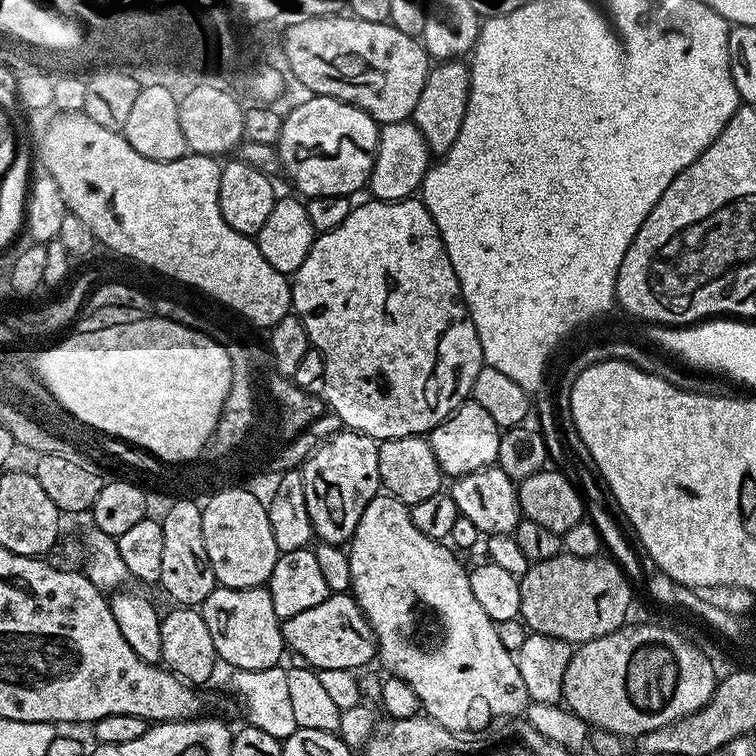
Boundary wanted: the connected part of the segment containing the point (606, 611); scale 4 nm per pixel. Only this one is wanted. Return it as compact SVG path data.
M561 554L549 560L532 564L525 576L519 577L519 581L522 594L519 619L532 632L541 632L547 636L562 638L573 646L579 646L588 640L605 636L624 627L629 619L628 607L632 604L634 589L628 583L628 578L624 575L620 565L615 560L605 558L603 555L578 558Z

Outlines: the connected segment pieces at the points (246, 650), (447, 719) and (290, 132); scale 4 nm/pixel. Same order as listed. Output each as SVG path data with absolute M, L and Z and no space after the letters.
M217 586L201 604L198 610L210 629L210 639L214 641L214 650L221 661L229 664L229 669L242 671L266 670L281 663L286 645L283 638L281 623L274 614L274 602L270 602L267 587L258 588L226 588Z
M378 494L374 497L366 506L366 510L362 510L362 518L358 518L358 526L347 545L346 553L349 560L350 595L356 600L372 628L378 660L384 663L385 673L397 676L399 680L410 686L410 690L414 690L423 715L454 734L479 734L493 722L519 717L525 711L530 701L526 694L526 685L522 683L522 674L518 674L515 655L498 638L496 621L490 619L486 610L482 610L482 606L479 605L478 598L474 598L474 590L470 590L469 569L460 565L455 556L457 553L447 543L426 538L426 534L422 534L422 530L414 526L409 505L387 494Z
M309 95L308 100L301 102L297 108L292 108L284 116L284 125L280 131L280 138L276 141L276 152L280 155L280 167L283 175L297 188L295 191L301 197L313 196L346 196L363 189L372 173L376 147L380 141L380 128L376 121L368 114L350 106L341 100L329 96Z

